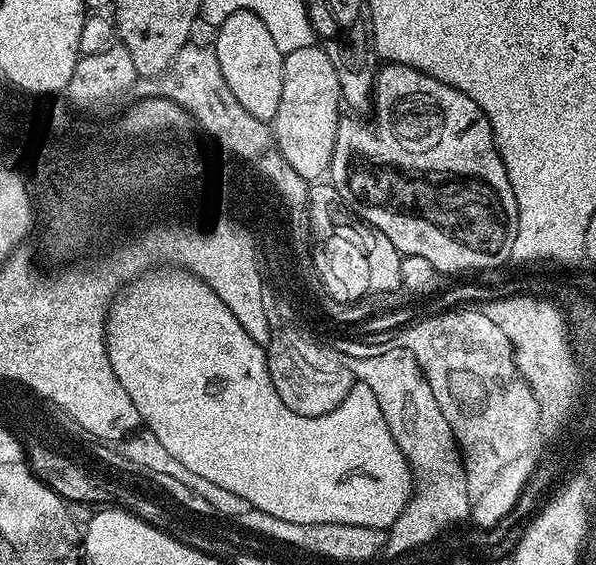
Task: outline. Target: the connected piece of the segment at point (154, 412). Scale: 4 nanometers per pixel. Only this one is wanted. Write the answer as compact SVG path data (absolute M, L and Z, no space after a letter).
M157 269L152 273L144 274L125 287L114 301L107 316L107 353L111 361L111 369L115 369L115 377L119 377L119 385L127 389L127 397L139 409L139 417L142 424L159 437L163 449L171 453L171 457L191 469L191 473L199 473L199 477L228 489L230 493L236 493L243 497L250 508L262 510L263 513L271 513L279 517L281 521L291 521L297 525L323 525L324 522L338 522L339 525L367 526L375 530L386 530L393 526L398 514L413 498L415 490L415 476L409 462L403 457L395 437L391 437L391 429L387 429L387 421L383 417L383 409L379 409L379 401L375 401L375 393L367 389L367 385L354 382L352 389L343 398L339 406L323 416L305 417L299 416L290 410L280 408L277 403L277 395L271 394L269 383L263 378L263 367L266 365L266 348L256 343L235 321L235 313L231 309L218 302L217 296L212 294L208 287L204 286L198 275L184 269Z

